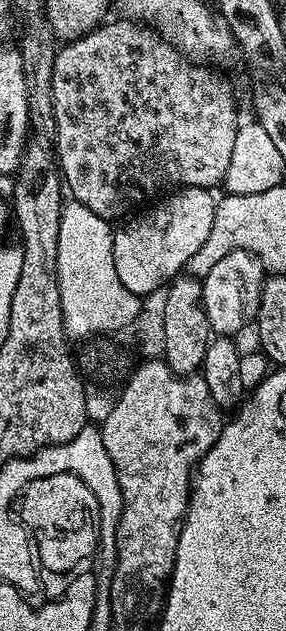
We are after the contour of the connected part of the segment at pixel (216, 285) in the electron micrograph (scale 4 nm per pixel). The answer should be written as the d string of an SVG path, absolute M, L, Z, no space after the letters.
M233 248L231 252L218 260L213 266L213 270L209 270L209 274L202 277L201 280L203 285L204 310L208 316L210 331L220 336L234 337L236 335L235 332L241 331L246 324L248 327L254 321L255 312L259 308L259 295L261 294L261 286L264 279L265 269L252 252L246 252L241 248Z

